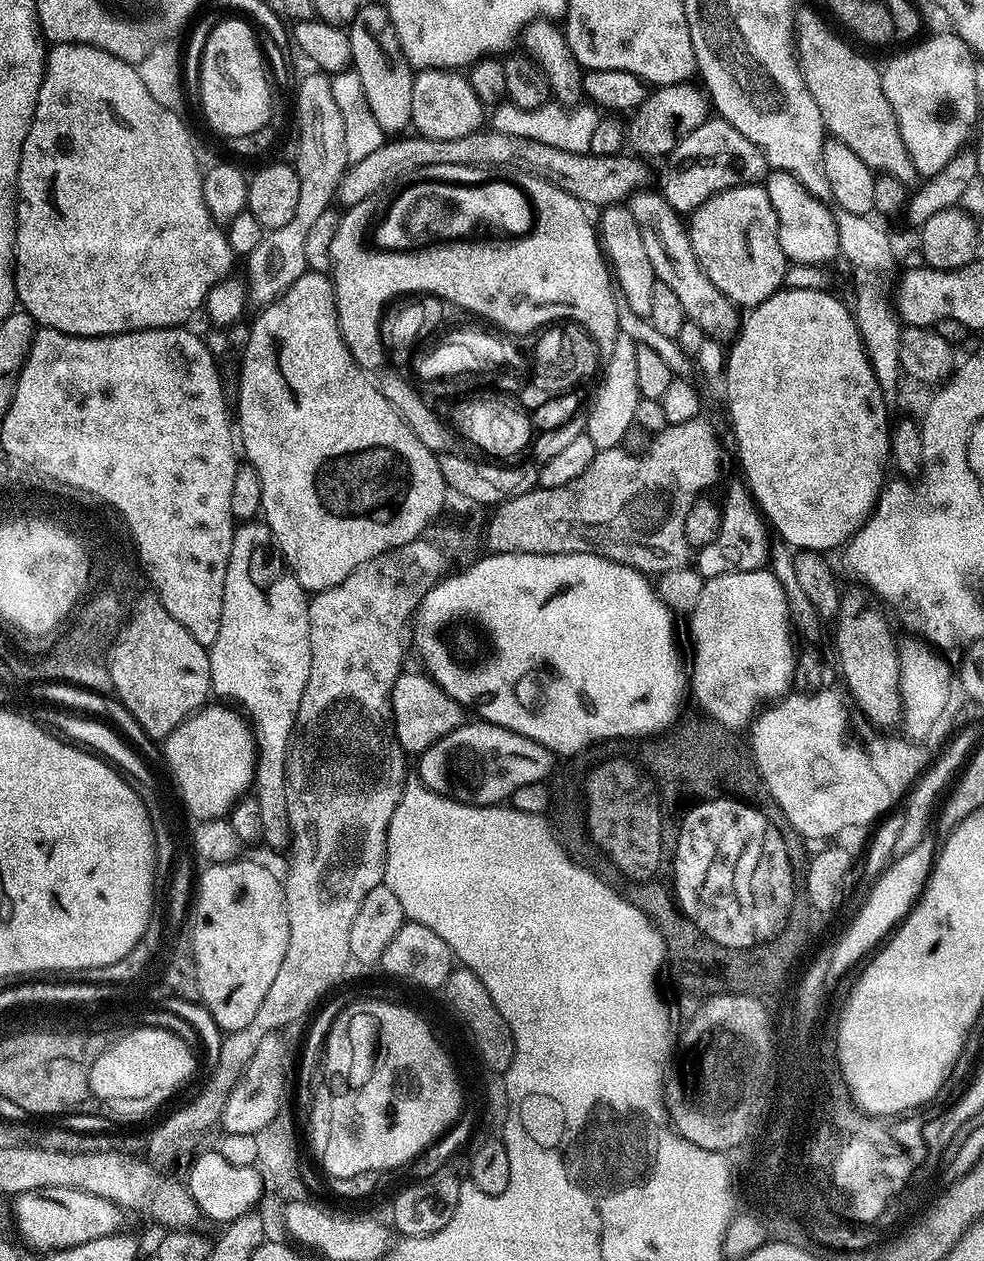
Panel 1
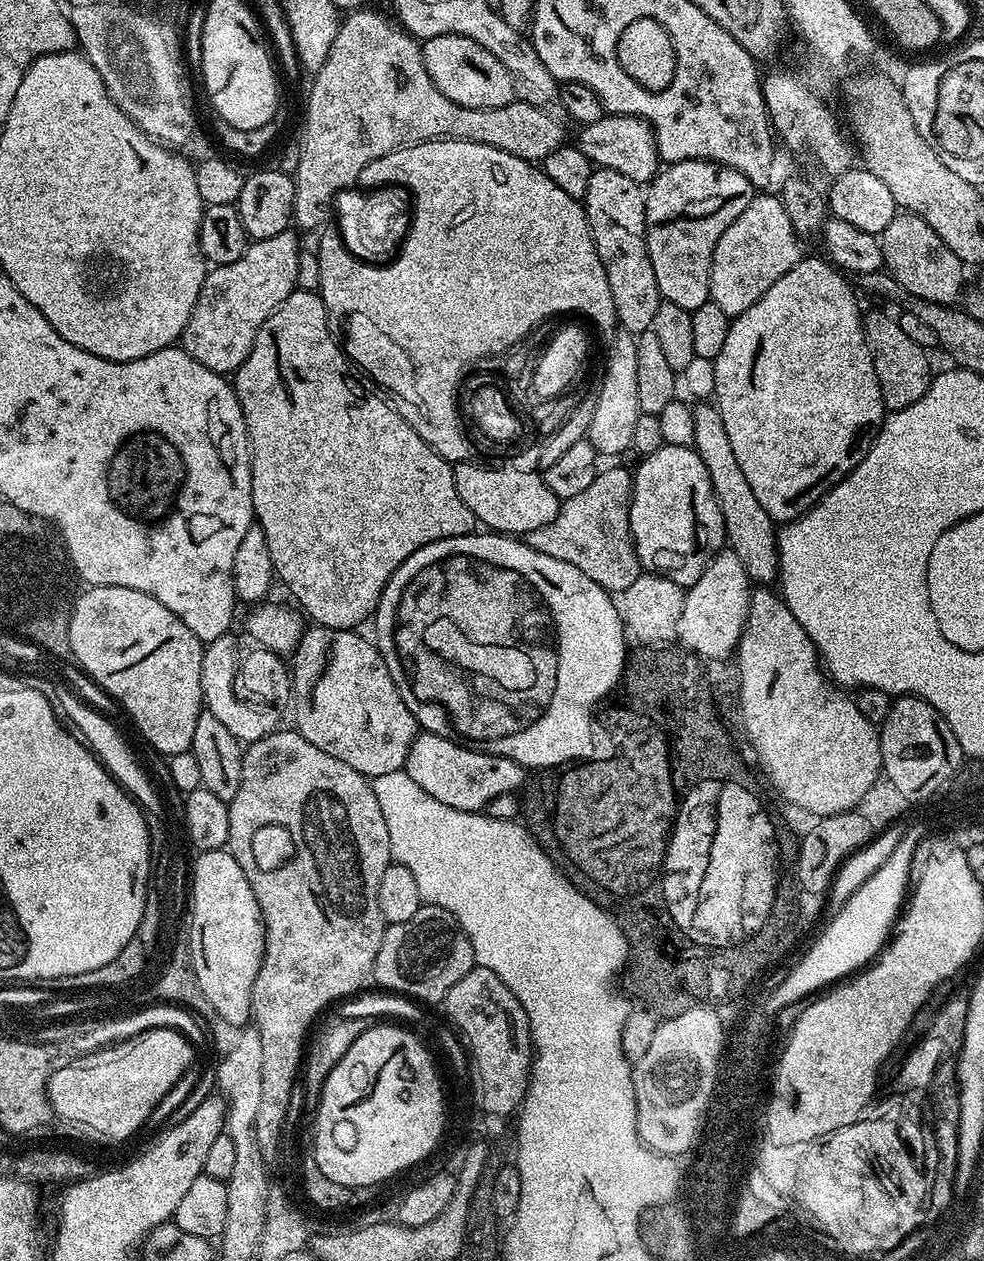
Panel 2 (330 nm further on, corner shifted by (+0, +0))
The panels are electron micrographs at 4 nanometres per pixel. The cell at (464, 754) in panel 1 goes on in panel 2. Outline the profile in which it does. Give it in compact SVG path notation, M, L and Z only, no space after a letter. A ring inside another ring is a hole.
M433 732L417 735L403 771L414 778L414 782L418 782L418 786L422 786L430 798L442 802L442 806L463 812L487 809L488 804L498 798L498 794L519 793L526 784L526 770L518 762L498 754L482 752L479 747L446 736L436 736Z

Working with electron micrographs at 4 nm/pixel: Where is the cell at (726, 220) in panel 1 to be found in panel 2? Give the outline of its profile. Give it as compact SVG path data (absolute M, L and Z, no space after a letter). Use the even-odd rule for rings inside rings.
M753 195L752 201L726 226L726 234L718 238L718 246L714 246L714 258L710 270L711 303L722 306L729 318L741 316L786 270L793 268L802 258L800 241L790 216L783 208L779 195Z

